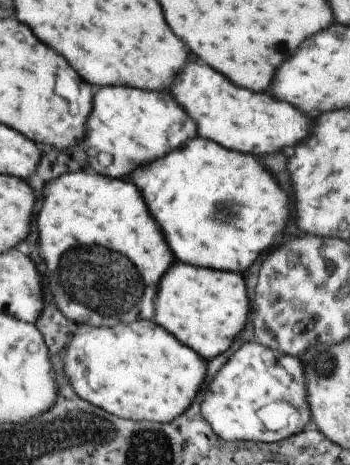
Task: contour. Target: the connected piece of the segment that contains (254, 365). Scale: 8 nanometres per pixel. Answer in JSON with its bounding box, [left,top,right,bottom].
[201,342,313,445]

